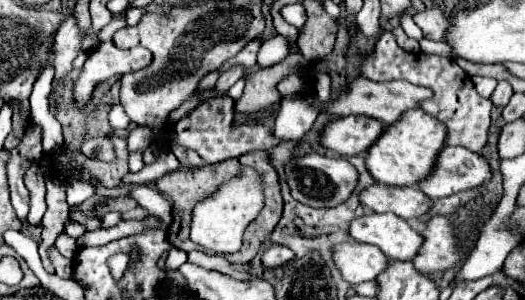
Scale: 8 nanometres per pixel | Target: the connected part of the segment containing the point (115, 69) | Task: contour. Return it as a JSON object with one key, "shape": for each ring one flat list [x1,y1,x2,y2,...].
{"shape":[[112,41,101,42,97,47,98,49,92,49,88,53,82,73,78,81,72,85,74,101,78,107,90,103,94,89,102,81,110,77,122,77,124,73,146,67,150,63,150,51,146,51,144,47,121,50]]}

